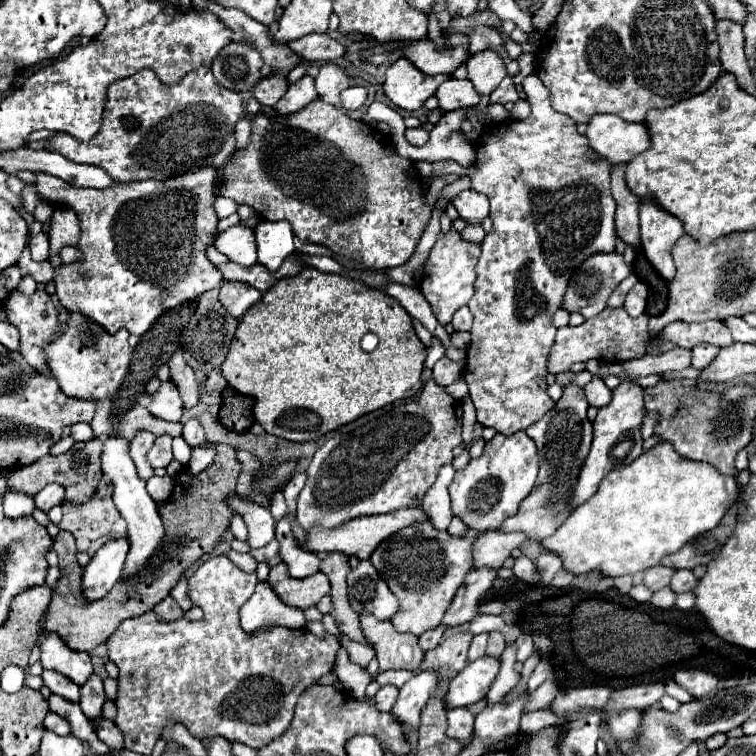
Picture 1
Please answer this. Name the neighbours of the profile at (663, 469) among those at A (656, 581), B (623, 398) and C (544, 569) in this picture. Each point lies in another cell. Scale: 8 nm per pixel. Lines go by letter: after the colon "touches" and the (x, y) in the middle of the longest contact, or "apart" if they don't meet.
A: touches (652, 566)
B: touches (602, 479)
C: touches (555, 554)

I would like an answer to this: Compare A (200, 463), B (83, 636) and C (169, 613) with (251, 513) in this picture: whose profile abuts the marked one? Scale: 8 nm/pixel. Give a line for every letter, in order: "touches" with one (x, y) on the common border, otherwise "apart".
A: apart
B: touches (228, 504)
C: apart

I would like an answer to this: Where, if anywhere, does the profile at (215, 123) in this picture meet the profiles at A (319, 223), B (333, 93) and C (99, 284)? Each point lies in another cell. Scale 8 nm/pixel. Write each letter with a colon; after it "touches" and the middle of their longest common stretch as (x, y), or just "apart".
A: touches (227, 162)
B: apart
C: touches (130, 181)

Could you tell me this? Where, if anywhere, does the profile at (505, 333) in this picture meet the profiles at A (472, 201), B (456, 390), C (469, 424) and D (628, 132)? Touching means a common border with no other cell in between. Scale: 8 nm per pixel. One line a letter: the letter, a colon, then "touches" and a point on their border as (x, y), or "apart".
A: touches (486, 196)
B: touches (466, 384)
C: touches (474, 407)
D: touches (602, 160)

